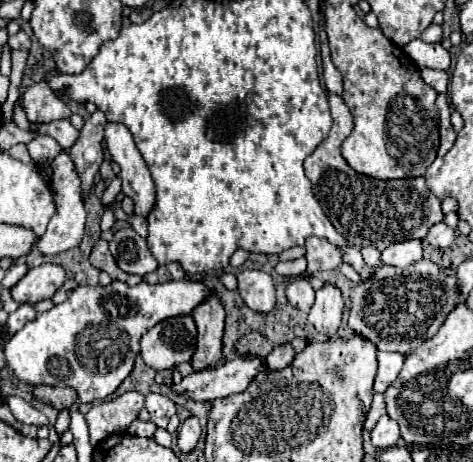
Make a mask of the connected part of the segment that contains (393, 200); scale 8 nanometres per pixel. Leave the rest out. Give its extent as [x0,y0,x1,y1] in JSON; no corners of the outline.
[304,95,444,251]

